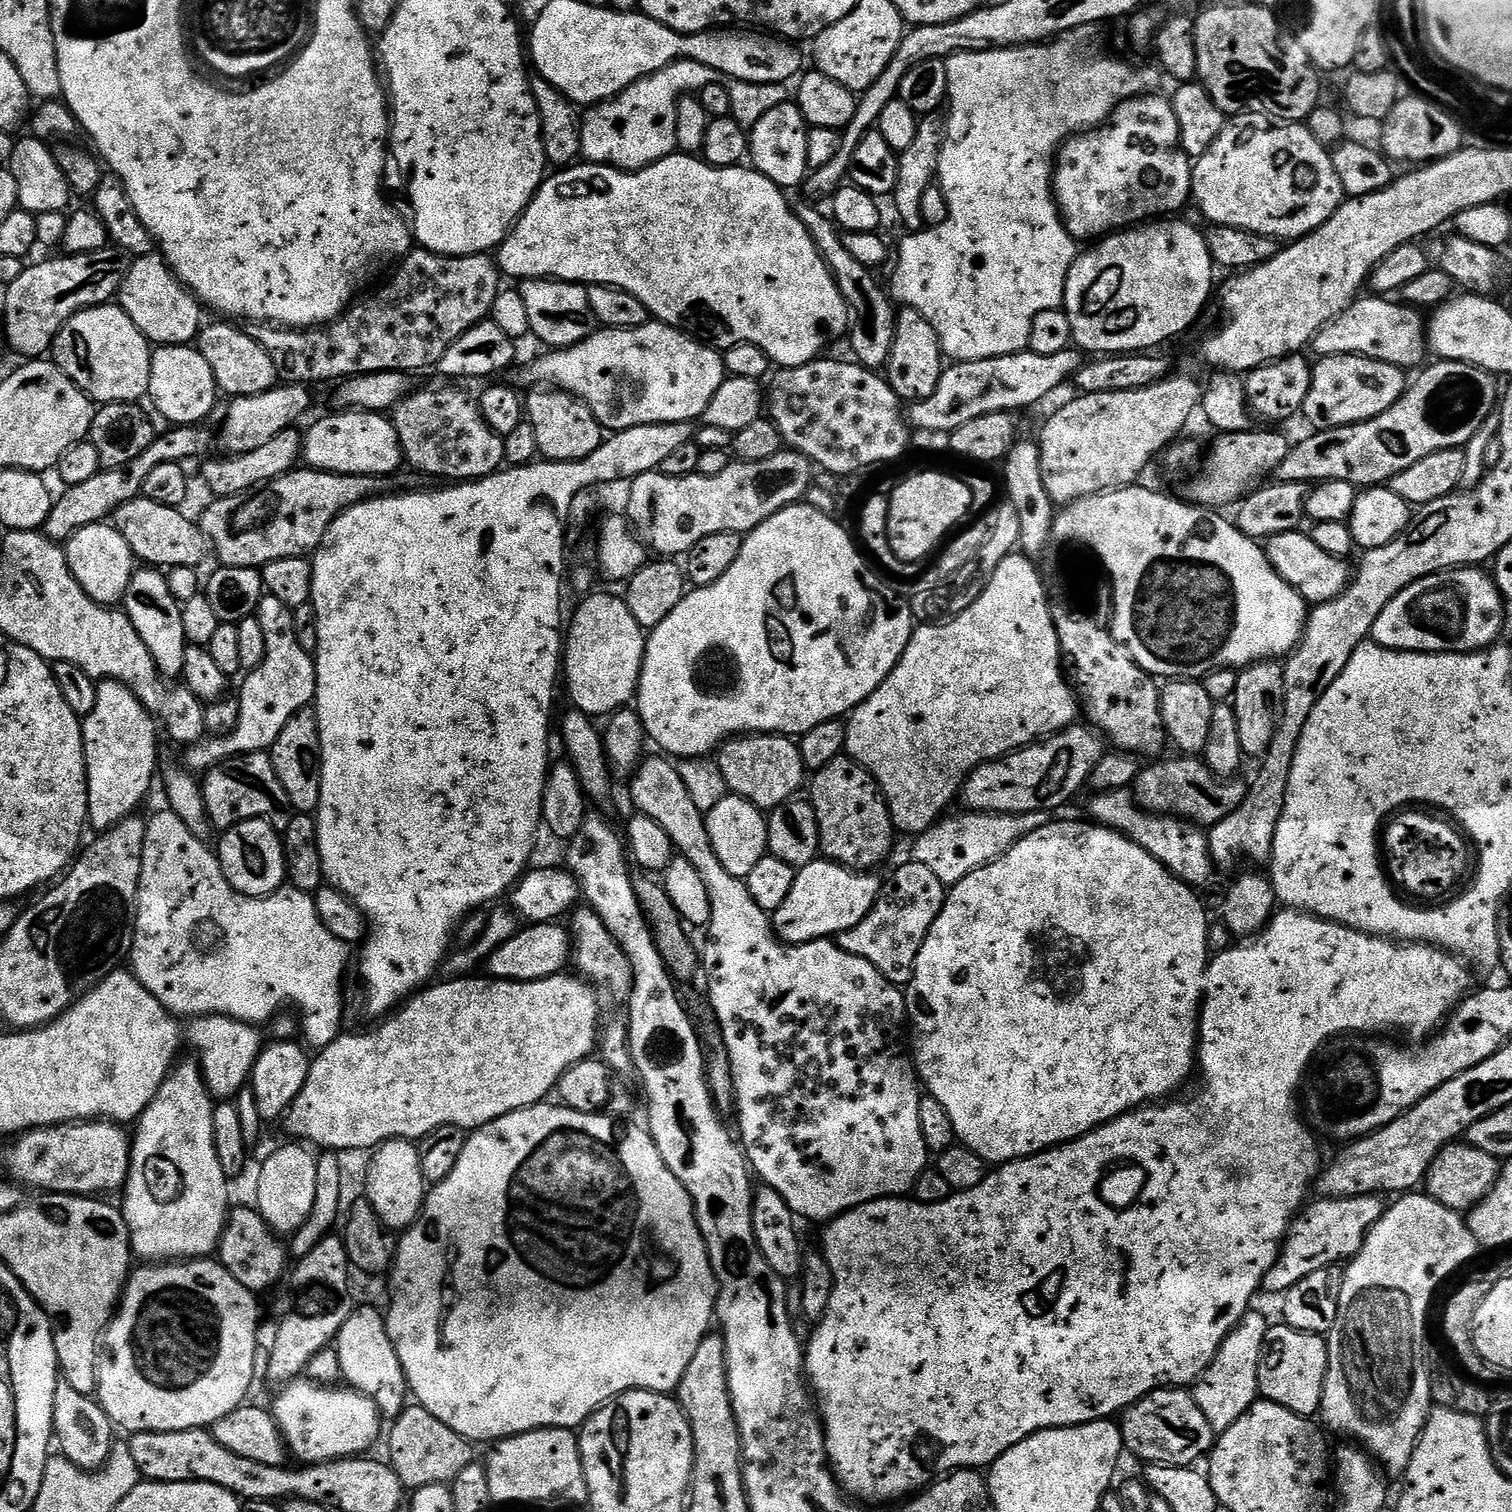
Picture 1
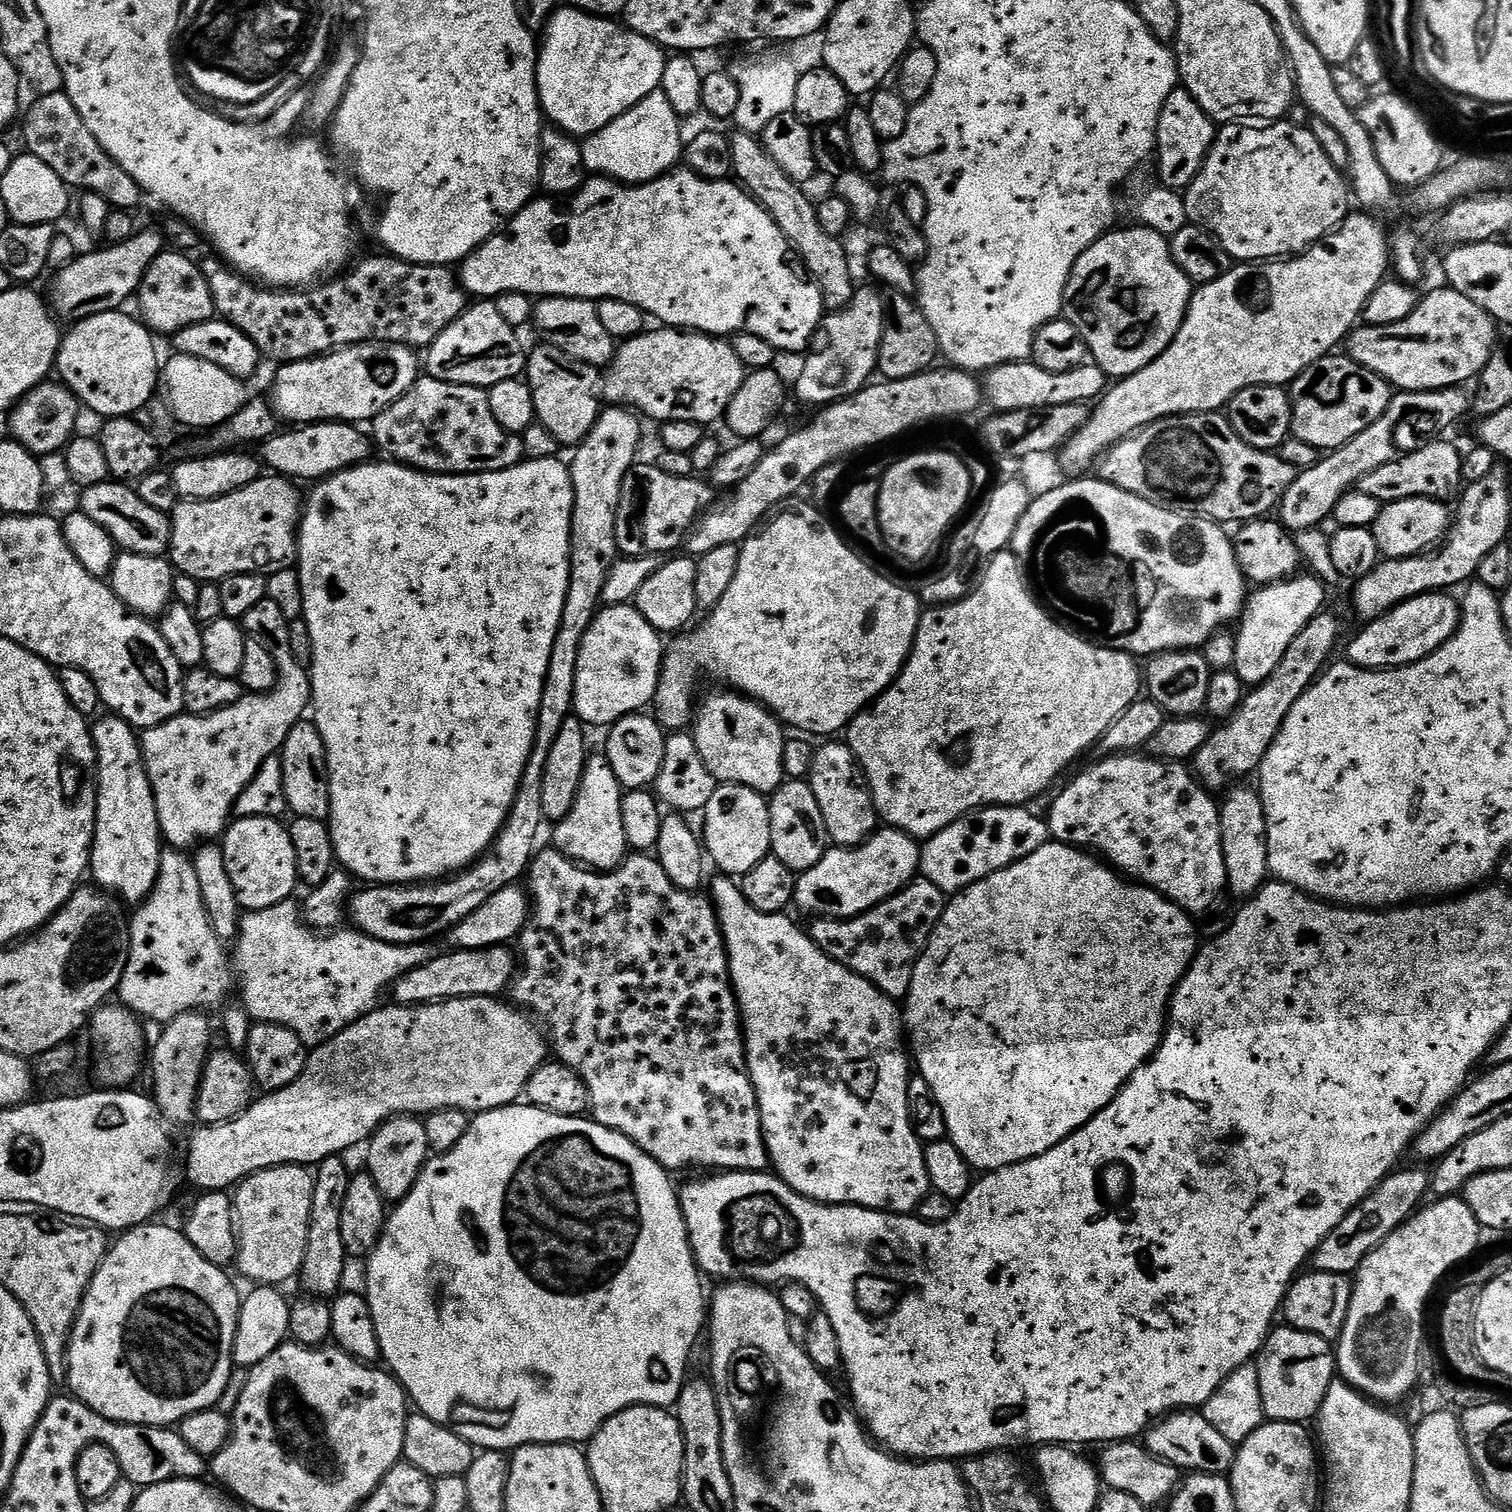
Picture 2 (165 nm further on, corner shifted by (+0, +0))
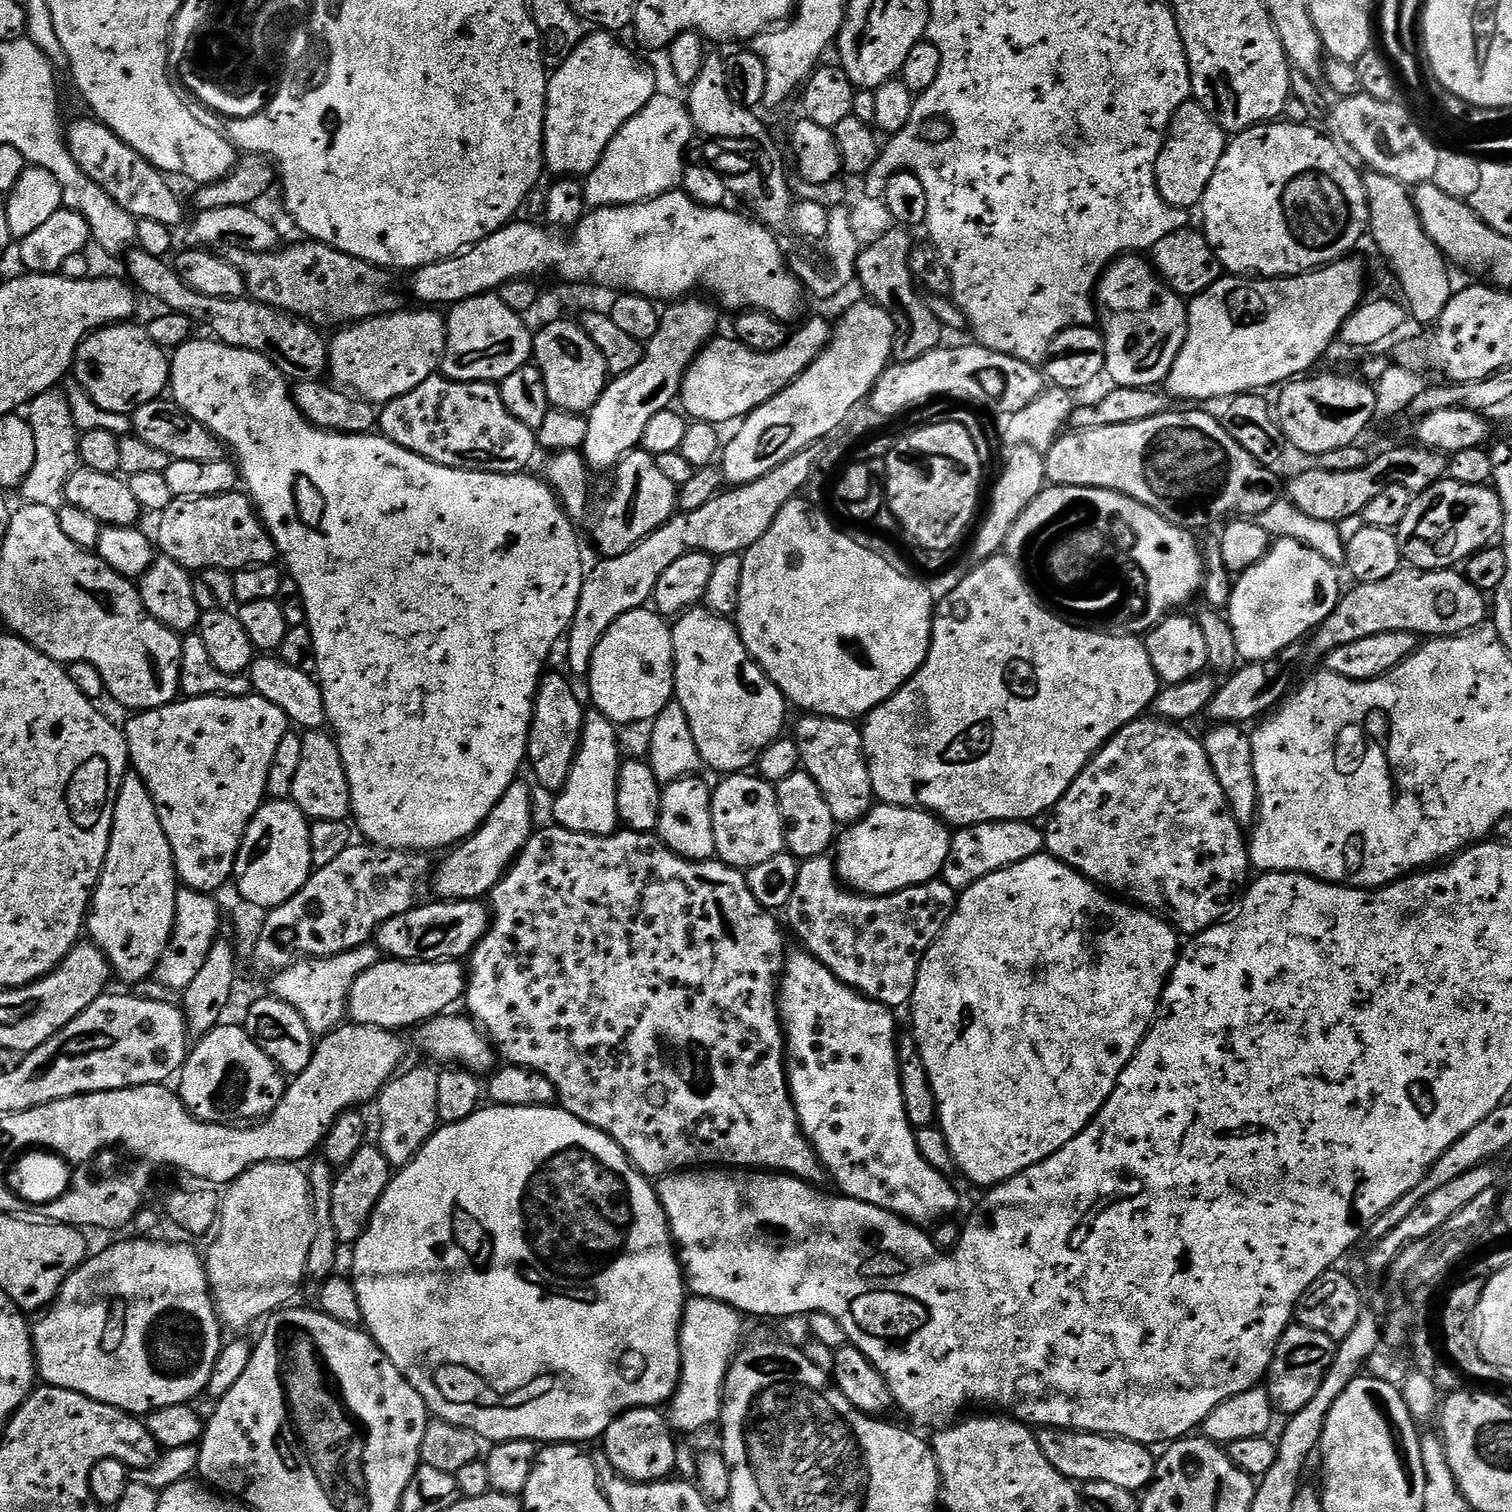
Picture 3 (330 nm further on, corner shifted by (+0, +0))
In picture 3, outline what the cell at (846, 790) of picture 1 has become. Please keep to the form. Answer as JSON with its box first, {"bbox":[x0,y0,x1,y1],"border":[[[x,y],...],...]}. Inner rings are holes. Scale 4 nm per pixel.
{"bbox":[794,714,874,825],"border":[[[804,714],[799,718],[801,720],[796,724],[794,739],[800,751],[803,771],[808,772],[810,778],[814,778],[814,782],[818,782],[818,790],[822,790],[822,798],[826,798],[826,806],[830,806],[830,814],[834,814],[837,825],[857,824],[874,807],[870,770],[868,760],[864,757],[863,731],[850,720],[835,720],[829,716],[811,714]]]}

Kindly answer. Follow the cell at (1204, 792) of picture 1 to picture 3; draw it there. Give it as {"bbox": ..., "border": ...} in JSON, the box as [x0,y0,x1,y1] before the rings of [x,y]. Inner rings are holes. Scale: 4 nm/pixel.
{"bbox":[1306,566,1490,662],"border":[[[1401,566],[1390,578],[1382,578],[1382,582],[1356,584],[1349,592],[1347,589],[1330,618],[1311,633],[1306,652],[1320,662],[1338,646],[1350,646],[1350,642],[1358,642],[1358,638],[1370,638],[1383,632],[1409,632],[1417,638],[1463,636],[1485,623],[1484,615],[1487,612],[1489,615],[1490,604],[1484,600],[1487,600],[1485,593],[1476,589],[1463,571],[1426,572],[1422,568]]]}

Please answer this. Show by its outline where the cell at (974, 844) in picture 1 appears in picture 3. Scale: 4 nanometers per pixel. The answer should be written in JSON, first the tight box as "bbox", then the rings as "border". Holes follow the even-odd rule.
{"bbox":[942,820,1045,890],"border":[[[999,820],[961,828],[953,835],[950,852],[946,854],[942,879],[951,888],[963,890],[974,882],[994,874],[1006,866],[1014,866],[1026,858],[1034,858],[1045,851],[1044,833],[1035,823],[1026,820]]]}

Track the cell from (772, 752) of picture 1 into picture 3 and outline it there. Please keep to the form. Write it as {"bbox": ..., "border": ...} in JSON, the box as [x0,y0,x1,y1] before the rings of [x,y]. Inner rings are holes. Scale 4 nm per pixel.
{"bbox":[672,606,790,774],"border":[[[703,606],[689,608],[675,617],[672,630],[672,679],[674,700],[686,710],[690,718],[690,734],[694,734],[694,746],[709,769],[720,774],[740,774],[757,763],[761,754],[775,740],[781,739],[784,715],[790,712],[784,695],[751,654],[740,637],[735,623],[727,616],[719,616]]]}

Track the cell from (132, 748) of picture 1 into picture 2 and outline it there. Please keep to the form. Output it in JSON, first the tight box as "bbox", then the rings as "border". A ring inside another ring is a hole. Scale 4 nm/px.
{"bbox":[90,714,164,906],"border":[[[108,714],[105,720],[98,721],[91,734],[98,761],[98,795],[90,876],[105,892],[136,906],[147,900],[154,890],[164,858],[160,848],[160,818],[148,768],[144,764],[142,740],[137,729],[119,714]]]}

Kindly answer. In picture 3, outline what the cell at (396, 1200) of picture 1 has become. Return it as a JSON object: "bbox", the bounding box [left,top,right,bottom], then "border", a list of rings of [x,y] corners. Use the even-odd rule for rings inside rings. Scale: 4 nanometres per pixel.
{"bbox":[378,1068,440,1170],"border":[[[412,1068],[392,1077],[378,1097],[380,1104],[380,1140],[382,1154],[399,1170],[412,1161],[422,1150],[424,1143],[436,1132],[438,1118],[438,1078],[440,1072],[432,1068]]]}

